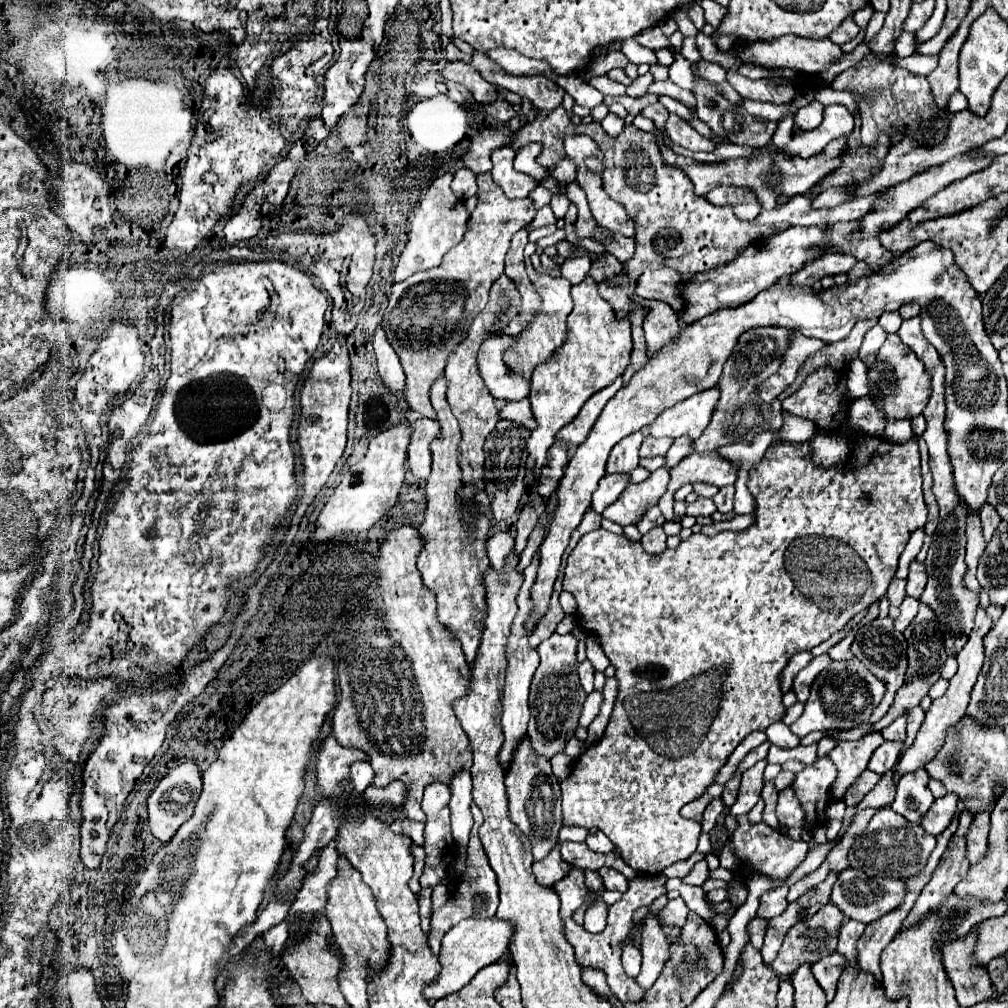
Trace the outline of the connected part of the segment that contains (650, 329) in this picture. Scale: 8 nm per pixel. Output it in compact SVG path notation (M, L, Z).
M642 300L642 302L650 306L650 314L644 320L646 354L654 356L662 346L674 340L674 336L680 332L680 324L678 324L678 316L668 304L654 300Z

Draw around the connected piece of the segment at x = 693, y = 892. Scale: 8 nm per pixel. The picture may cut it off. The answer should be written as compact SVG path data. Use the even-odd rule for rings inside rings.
M670 878L666 882L666 890L674 890L674 888L680 892L680 898L686 902L688 910L696 912L706 922L712 922L712 918L714 918L716 912L712 912L710 906L704 902L704 890L700 886L688 886L680 878Z

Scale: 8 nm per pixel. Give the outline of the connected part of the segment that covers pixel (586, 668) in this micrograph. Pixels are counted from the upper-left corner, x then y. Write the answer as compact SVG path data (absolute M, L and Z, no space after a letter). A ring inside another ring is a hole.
M584 660L584 662L580 662L578 666L576 666L576 674L578 674L578 678L580 678L580 684L582 684L582 688L590 694L592 690L594 690L594 666L588 662L588 660Z

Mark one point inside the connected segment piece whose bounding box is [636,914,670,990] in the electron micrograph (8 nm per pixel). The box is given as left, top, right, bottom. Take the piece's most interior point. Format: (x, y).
(654, 948)

